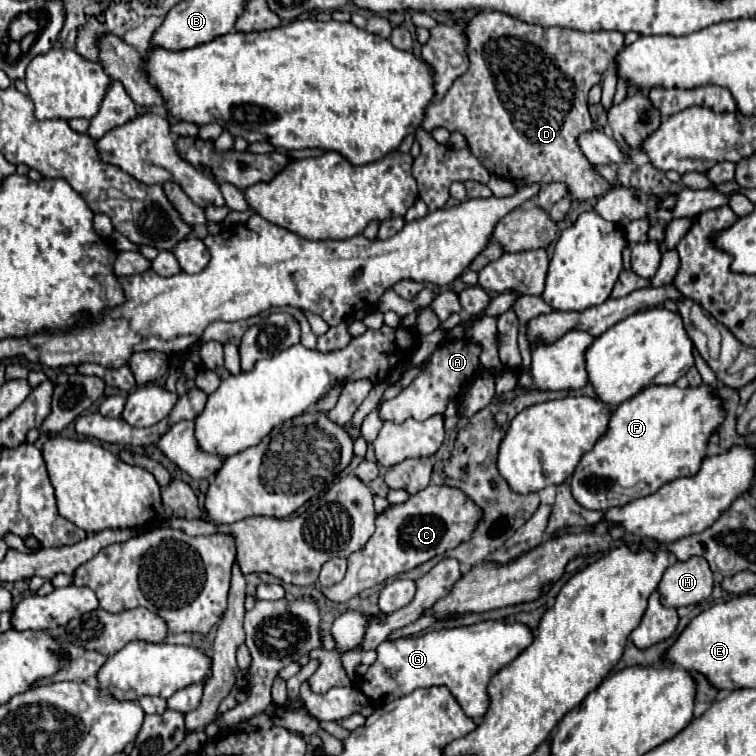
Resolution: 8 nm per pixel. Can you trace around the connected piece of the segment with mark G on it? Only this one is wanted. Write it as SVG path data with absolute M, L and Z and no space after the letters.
M484 620L472 626L430 630L422 636L400 638L396 642L386 640L376 648L378 658L358 680L358 686L376 706L380 706L402 698L416 688L446 684L462 710L470 718L480 720L490 706L486 690L490 678L526 650L532 640L534 634L526 624L508 624L504 620Z

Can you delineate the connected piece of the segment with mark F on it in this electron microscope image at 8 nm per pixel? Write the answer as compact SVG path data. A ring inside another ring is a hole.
M702 384L698 388L678 388L678 386L648 386L640 394L622 402L610 416L606 432L596 440L594 448L582 456L580 464L572 474L572 496L588 510L606 512L614 506L626 506L628 502L654 494L666 482L680 476L692 476L700 470L702 458L706 456L706 444L710 434L722 424L724 408L716 396L712 396L710 386Z

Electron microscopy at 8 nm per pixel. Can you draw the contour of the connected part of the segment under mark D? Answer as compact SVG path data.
M482 10L472 16L464 34L468 38L466 52L470 66L464 78L458 78L444 98L426 108L422 126L428 132L432 132L436 126L442 126L450 132L460 132L466 138L470 152L494 176L510 182L522 180L524 186L562 182L566 184L570 200L578 202L604 196L612 186L586 160L578 146L578 136L594 128L586 102L588 90L602 80L604 70L624 46L624 34L542 28L494 10Z

